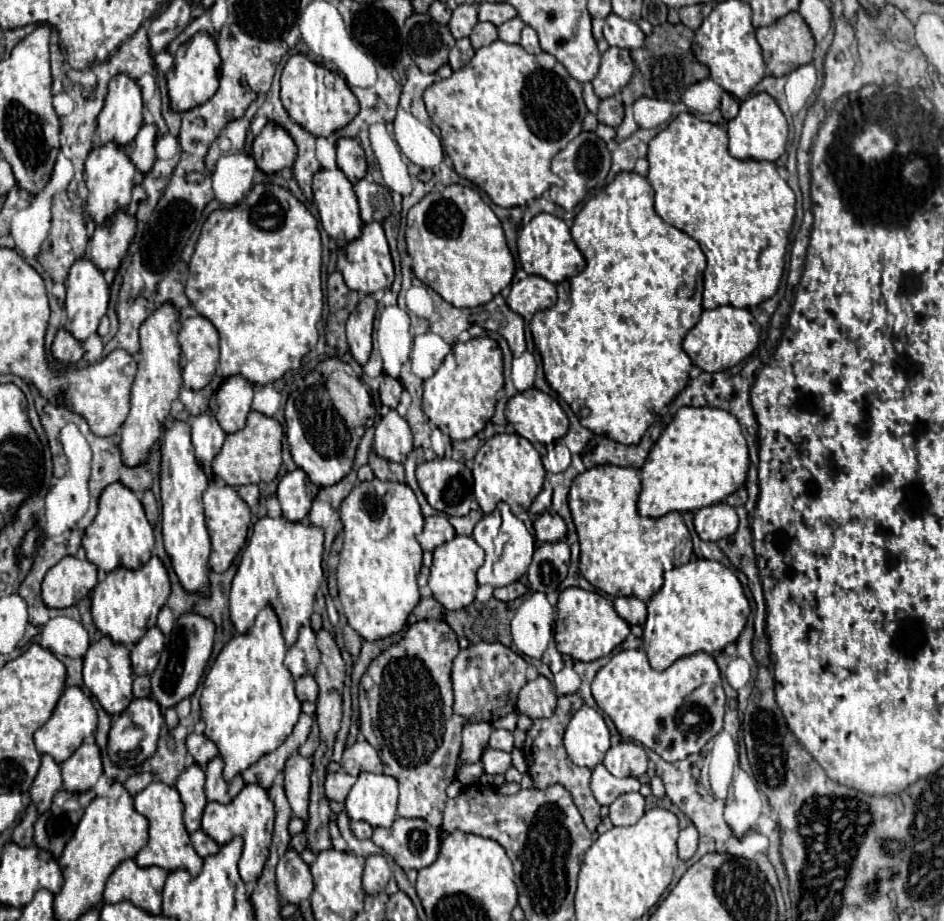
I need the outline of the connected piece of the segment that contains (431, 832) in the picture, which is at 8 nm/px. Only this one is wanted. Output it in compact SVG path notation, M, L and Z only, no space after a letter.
M396 818L390 828L374 828L372 840L384 852L388 852L402 870L422 870L430 866L438 856L438 832L420 818Z

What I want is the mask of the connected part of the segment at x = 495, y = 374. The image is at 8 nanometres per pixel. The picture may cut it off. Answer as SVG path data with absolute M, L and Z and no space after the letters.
M482 336L464 344L456 342L436 374L424 382L422 410L430 422L434 422L452 440L468 440L494 416L496 394L502 386L502 352L492 338Z

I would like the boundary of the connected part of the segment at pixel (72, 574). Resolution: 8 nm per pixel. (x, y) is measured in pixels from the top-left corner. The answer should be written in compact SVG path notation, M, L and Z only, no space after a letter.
M76 556L62 558L42 582L42 600L50 608L68 608L98 584L98 568Z

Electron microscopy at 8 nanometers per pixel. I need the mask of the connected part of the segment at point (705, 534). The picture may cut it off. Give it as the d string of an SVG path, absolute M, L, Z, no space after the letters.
M726 502L712 504L706 508L700 508L694 514L694 526L702 540L720 540L726 536L732 536L738 528L738 516L732 506Z

